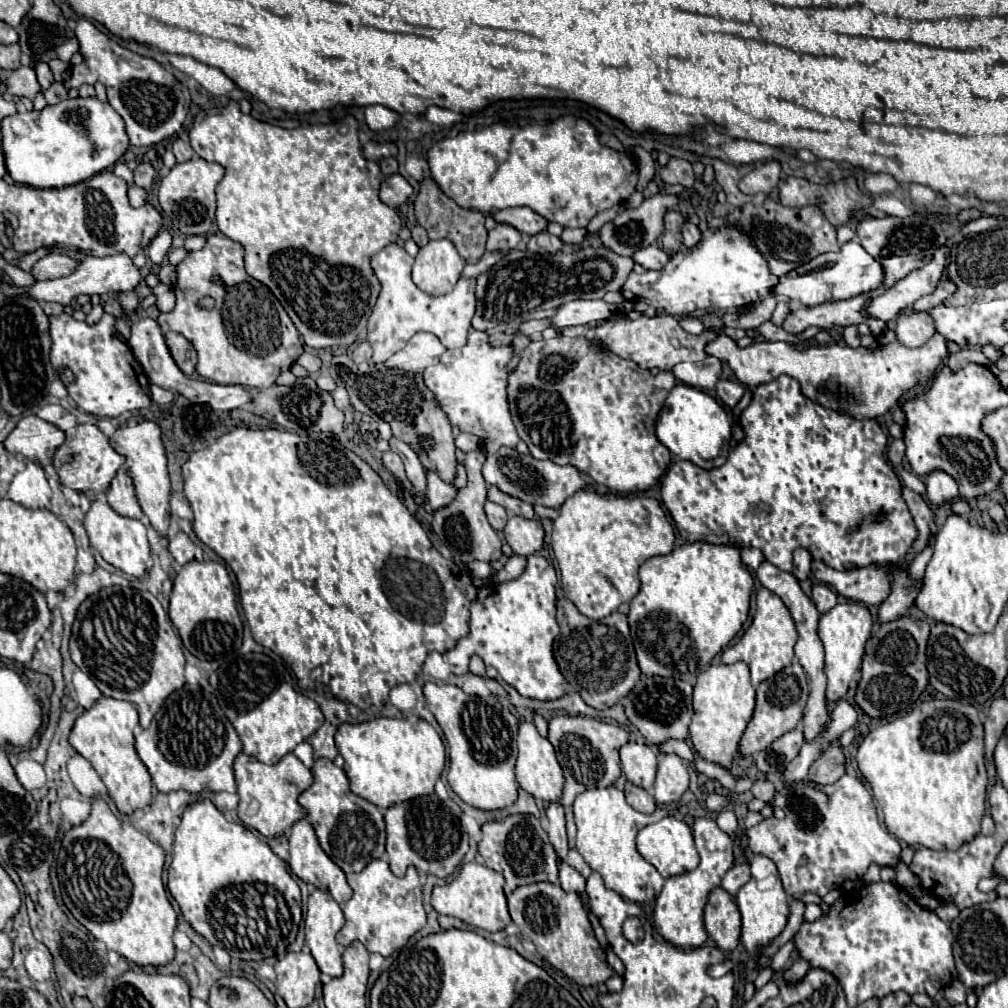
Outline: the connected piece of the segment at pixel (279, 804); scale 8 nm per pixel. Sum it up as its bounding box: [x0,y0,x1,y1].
[233,753,313,837]

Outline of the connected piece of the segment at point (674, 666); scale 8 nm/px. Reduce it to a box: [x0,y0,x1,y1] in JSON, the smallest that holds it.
[629,541,755,683]

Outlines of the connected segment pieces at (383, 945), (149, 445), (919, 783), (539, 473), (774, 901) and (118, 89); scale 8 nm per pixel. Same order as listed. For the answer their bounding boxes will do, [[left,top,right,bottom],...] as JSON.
[[337,859,427,957],[111,421,171,535],[857,699,987,851],[483,447,587,507],[735,853,789,953],[67,19,191,147]]

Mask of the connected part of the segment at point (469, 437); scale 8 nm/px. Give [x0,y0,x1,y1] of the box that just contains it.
[455,433,481,453]

